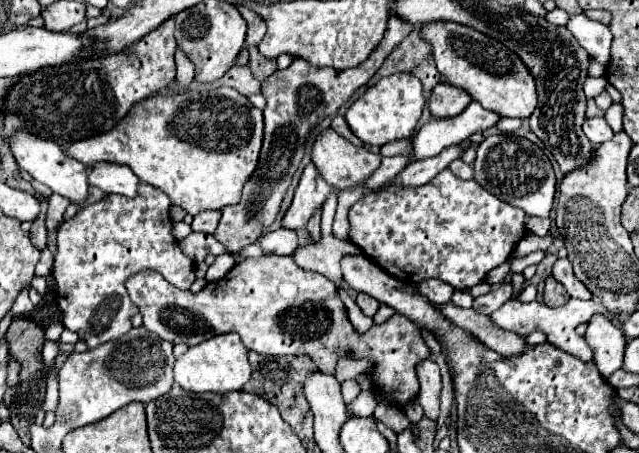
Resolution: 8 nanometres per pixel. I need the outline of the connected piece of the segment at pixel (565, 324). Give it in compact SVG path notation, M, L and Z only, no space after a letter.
M515 298L515 300L505 302L499 310L495 310L491 314L491 320L497 326L501 326L503 330L515 332L519 336L527 336L527 334L531 334L535 330L541 330L541 332L547 334L547 340L553 346L557 346L557 348L561 348L561 350L565 350L565 352L569 352L569 354L573 354L573 356L577 356L577 358L587 362L587 360L593 359L593 352L585 341L579 341L575 329L577 324L589 322L595 314L601 314L601 316L609 318L611 322L617 322L617 314L607 310L601 302L597 302L597 300L587 300L585 302L585 300L575 300L575 298L571 298L565 306L559 306L559 308L549 308L549 306L539 304L539 302L521 302L521 300Z

